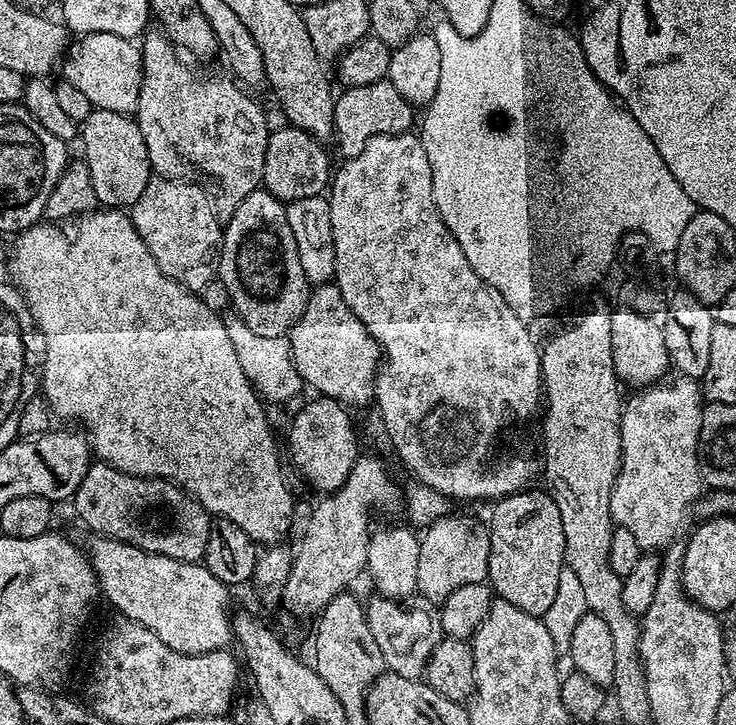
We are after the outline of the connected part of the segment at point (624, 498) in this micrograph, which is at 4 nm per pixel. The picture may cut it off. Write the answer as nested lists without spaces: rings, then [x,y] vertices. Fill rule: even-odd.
[[[677,375],[675,379],[641,387],[637,396],[629,400],[627,397],[620,413],[620,469],[610,494],[610,514],[619,527],[630,530],[638,538],[641,550],[668,548],[680,535],[683,537],[689,527],[688,512],[690,516],[702,492],[700,463],[696,457],[702,388],[691,376]]]

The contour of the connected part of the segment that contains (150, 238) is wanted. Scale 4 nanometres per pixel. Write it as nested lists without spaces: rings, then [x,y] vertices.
[[[153,178],[142,190],[142,198],[130,209],[132,225],[138,230],[146,250],[158,262],[162,274],[181,284],[189,292],[203,293],[203,288],[218,276],[222,220],[211,196],[195,182]]]

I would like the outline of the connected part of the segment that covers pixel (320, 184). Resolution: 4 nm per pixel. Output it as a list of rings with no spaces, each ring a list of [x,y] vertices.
[[[291,126],[283,127],[277,132],[276,129],[269,131],[268,134],[262,181],[264,191],[285,202],[321,195],[329,187],[330,177],[334,172],[334,163],[332,164],[327,150],[324,149],[327,147],[302,130]]]

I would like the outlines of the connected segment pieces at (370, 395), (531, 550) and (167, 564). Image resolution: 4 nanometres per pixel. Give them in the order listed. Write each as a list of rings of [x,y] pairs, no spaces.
[[[334,282],[317,284],[309,291],[306,310],[302,310],[298,322],[292,327],[287,338],[294,366],[304,379],[305,385],[316,391],[313,393],[329,400],[338,400],[345,406],[373,403],[376,395],[376,373],[379,372],[382,363],[380,344],[370,334],[370,330],[366,330],[366,326],[362,326],[362,322],[354,318],[350,306],[346,306]]]
[[[525,490],[512,496],[501,496],[491,505],[492,520],[487,521],[490,534],[490,566],[487,583],[499,599],[510,602],[510,606],[518,606],[518,610],[526,610],[526,614],[543,617],[554,603],[558,591],[559,572],[564,563],[564,539],[562,538],[562,514],[558,514],[558,506],[547,491],[532,492]]]
[[[97,535],[92,545],[86,548],[87,555],[96,571],[96,582],[102,596],[105,596],[119,615],[125,620],[133,620],[146,630],[158,634],[170,650],[178,650],[182,654],[202,654],[203,652],[219,652],[229,647],[234,640],[230,611],[228,612],[229,585],[214,578],[203,563],[178,562],[174,558],[166,558],[162,554],[144,552],[138,546],[130,546],[121,540],[109,540],[106,536]]]

